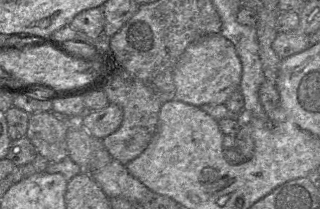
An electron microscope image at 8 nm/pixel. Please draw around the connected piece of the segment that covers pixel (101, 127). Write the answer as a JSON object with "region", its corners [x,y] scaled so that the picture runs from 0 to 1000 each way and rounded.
{"region":[[[341,493],[316,526],[266,536],[241,579],[281,646],[319,670],[375,608],[381,569],[381,522],[356,493]]]}

